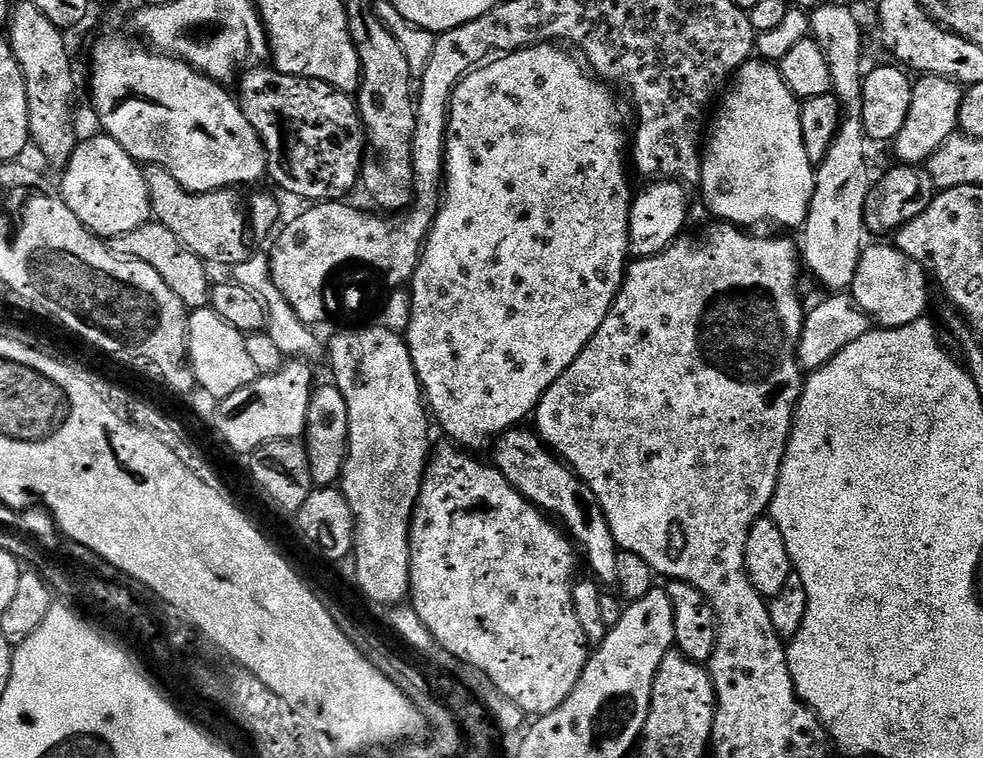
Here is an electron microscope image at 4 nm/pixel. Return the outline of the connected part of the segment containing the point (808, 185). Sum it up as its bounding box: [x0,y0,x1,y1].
[699,58,816,230]

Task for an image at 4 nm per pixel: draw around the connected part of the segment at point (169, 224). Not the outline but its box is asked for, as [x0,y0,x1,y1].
[144,164,280,266]

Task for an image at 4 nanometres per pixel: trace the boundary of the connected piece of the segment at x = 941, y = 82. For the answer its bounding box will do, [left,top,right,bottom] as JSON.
[896,75,965,165]

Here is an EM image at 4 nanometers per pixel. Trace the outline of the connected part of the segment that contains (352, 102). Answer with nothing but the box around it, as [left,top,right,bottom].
[239,66,366,202]

